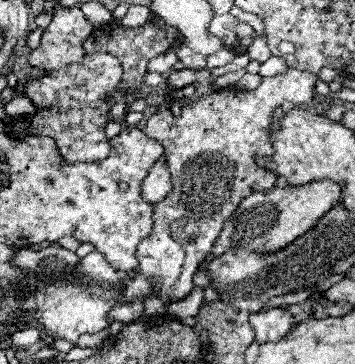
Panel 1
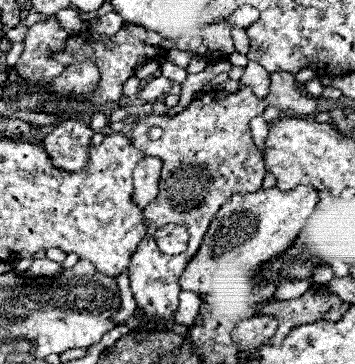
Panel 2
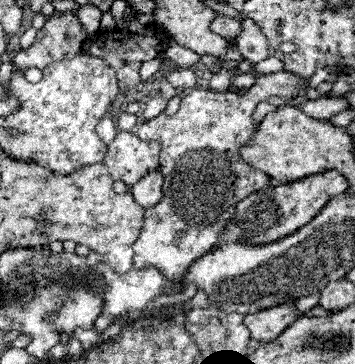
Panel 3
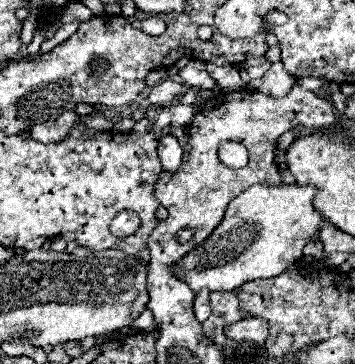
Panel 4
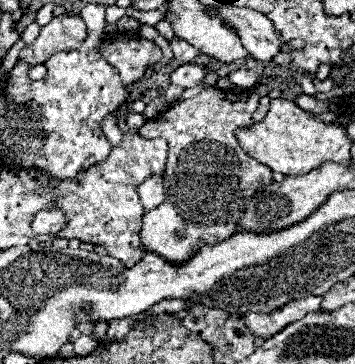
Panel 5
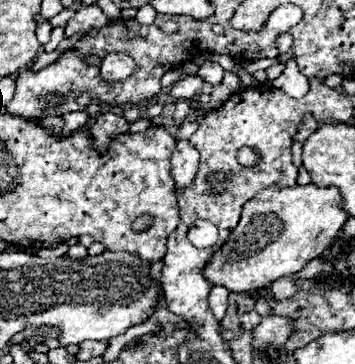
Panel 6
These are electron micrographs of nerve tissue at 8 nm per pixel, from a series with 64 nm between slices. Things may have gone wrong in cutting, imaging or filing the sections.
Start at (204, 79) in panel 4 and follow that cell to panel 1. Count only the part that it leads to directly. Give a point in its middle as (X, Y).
(191, 60)

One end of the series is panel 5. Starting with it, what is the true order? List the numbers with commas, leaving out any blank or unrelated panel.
5, 3, 1, 2, 6, 4

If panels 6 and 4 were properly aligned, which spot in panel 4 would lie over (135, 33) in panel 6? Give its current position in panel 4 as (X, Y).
(119, 32)

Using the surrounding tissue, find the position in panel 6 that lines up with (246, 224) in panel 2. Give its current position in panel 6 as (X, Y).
(278, 222)

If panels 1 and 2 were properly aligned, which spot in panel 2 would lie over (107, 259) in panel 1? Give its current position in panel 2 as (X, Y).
(95, 269)

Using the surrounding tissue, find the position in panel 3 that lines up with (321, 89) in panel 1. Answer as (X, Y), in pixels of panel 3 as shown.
(316, 91)

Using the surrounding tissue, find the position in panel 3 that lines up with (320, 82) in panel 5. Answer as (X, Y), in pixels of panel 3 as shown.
(315, 84)

